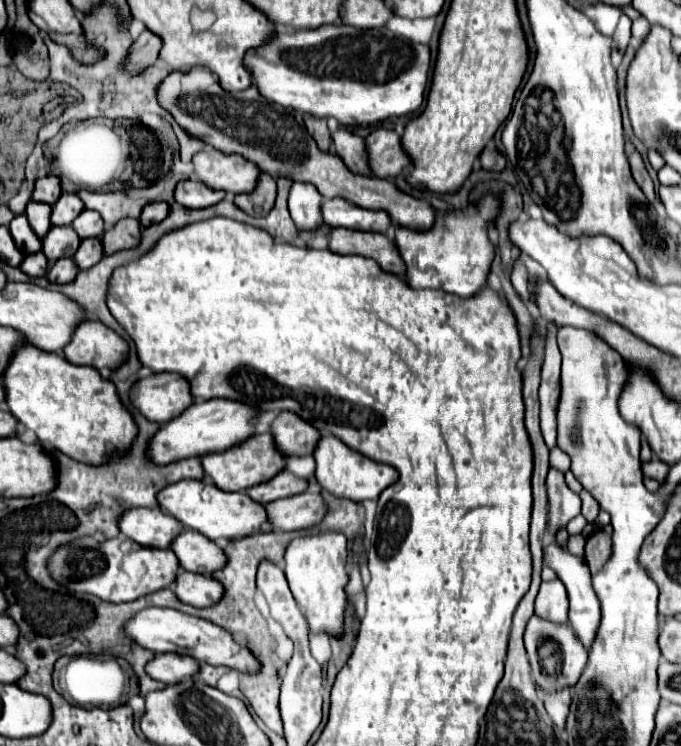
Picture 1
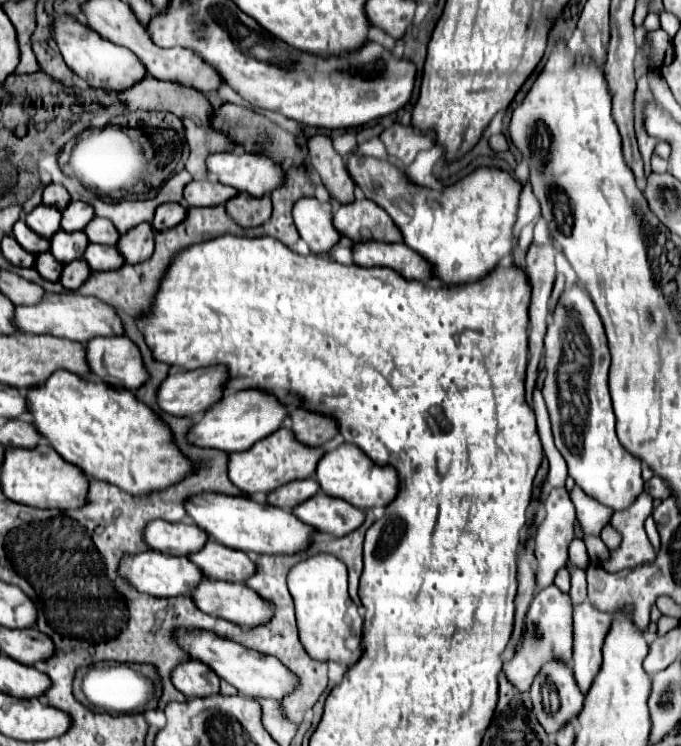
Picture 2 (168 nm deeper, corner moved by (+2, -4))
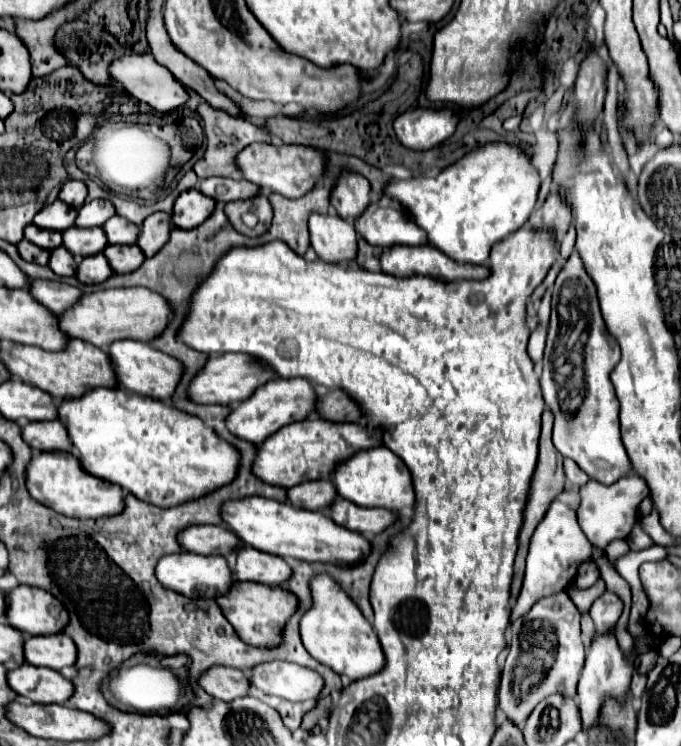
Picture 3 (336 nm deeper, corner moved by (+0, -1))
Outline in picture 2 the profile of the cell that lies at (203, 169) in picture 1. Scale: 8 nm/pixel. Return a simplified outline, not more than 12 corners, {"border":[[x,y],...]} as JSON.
{"border":[[215,153],[207,169],[253,197],[283,185],[285,173],[267,155]]}

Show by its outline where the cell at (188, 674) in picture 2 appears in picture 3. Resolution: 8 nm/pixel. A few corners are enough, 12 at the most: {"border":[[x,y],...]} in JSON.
{"border":[[215,666],[197,678],[213,698],[235,700],[247,694],[245,672]]}

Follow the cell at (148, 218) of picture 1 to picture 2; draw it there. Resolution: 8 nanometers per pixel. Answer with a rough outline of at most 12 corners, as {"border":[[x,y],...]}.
{"border":[[163,203],[153,219],[155,231],[183,223],[187,207]]}

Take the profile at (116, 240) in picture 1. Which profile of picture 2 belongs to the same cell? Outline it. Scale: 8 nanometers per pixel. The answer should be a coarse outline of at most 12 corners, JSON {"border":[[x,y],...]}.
{"border":[[139,223],[119,239],[125,263],[153,255],[155,231]]}

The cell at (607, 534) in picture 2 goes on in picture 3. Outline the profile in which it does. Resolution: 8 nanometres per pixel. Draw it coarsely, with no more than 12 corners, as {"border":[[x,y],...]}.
{"border":[[613,540],[605,548],[609,560],[623,556],[629,546],[625,540]]}

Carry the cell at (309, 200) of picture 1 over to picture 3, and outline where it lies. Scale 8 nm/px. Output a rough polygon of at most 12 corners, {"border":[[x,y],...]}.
{"border":[[309,214],[311,248],[325,262],[357,256],[357,234],[337,214]]}

